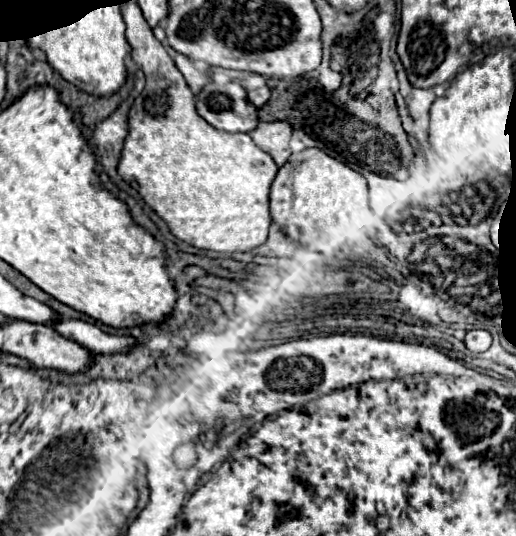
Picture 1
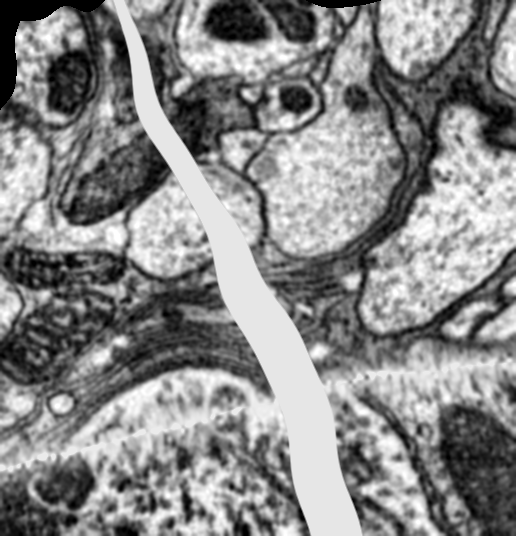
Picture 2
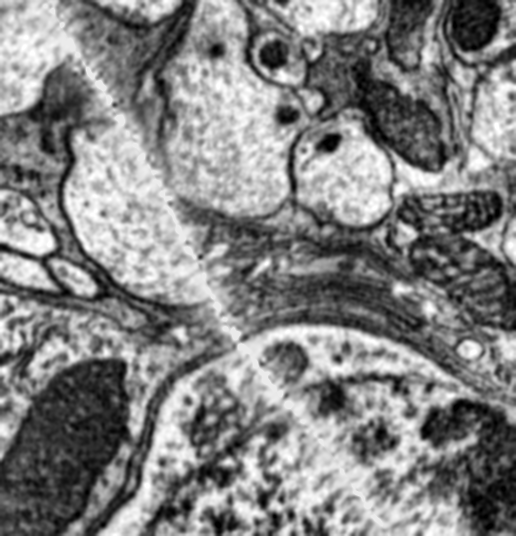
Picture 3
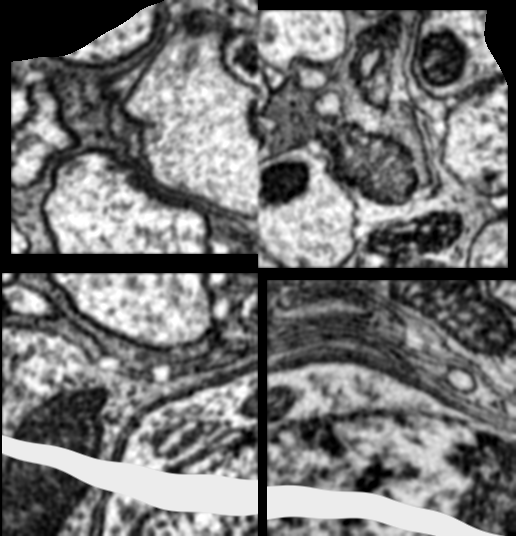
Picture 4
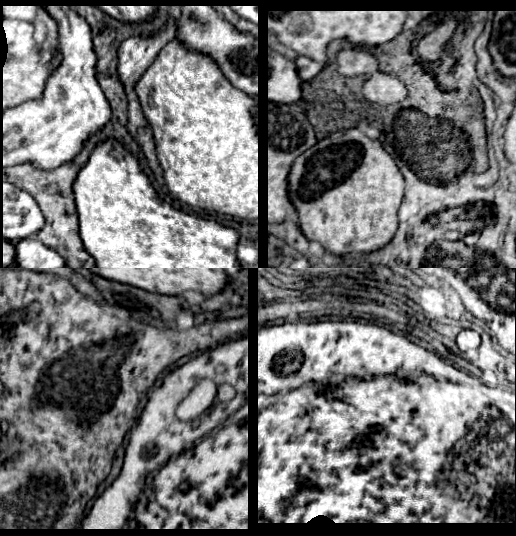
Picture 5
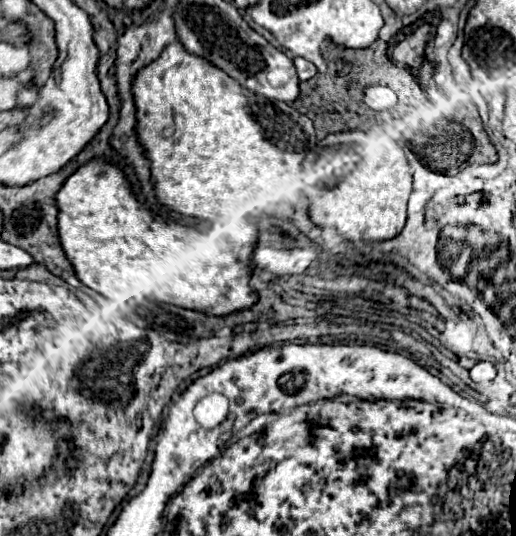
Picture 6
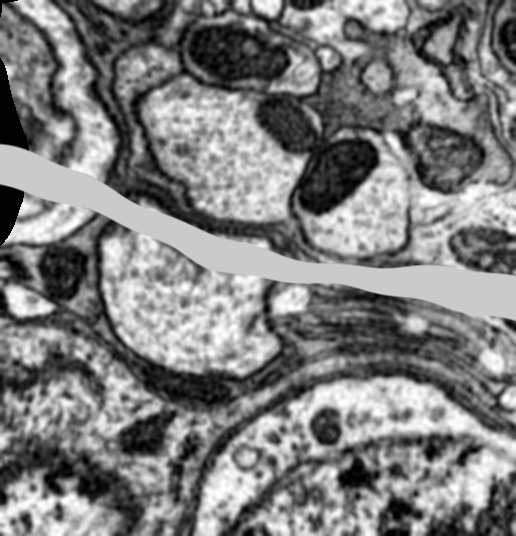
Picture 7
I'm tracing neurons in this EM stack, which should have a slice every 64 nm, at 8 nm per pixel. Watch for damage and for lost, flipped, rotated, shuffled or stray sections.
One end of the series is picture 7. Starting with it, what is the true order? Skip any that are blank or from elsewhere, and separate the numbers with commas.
7, 6, 5, 4, 3, 2, 1

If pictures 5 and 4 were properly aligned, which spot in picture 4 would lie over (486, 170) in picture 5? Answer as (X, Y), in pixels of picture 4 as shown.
(436, 187)

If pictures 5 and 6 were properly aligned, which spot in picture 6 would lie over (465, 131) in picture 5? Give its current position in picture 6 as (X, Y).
(459, 121)

